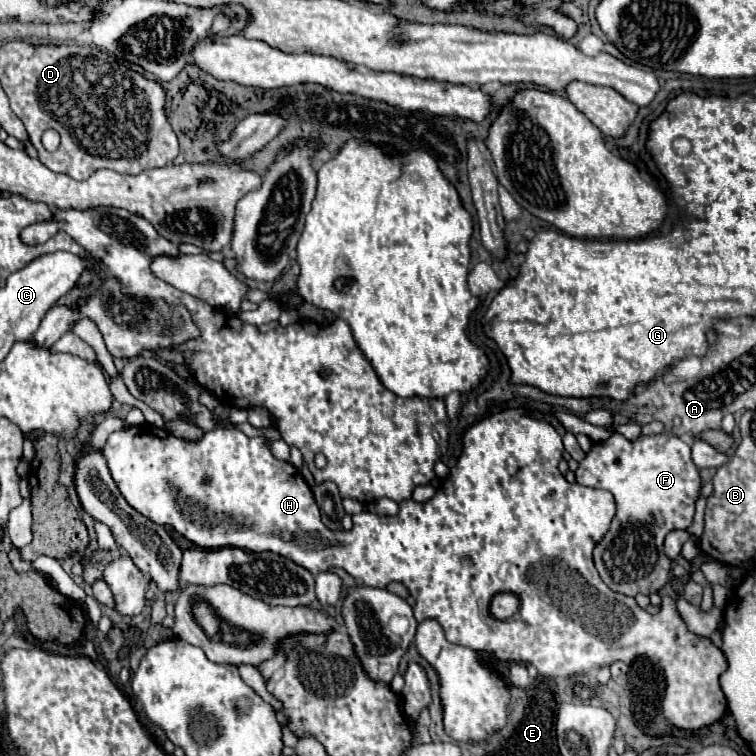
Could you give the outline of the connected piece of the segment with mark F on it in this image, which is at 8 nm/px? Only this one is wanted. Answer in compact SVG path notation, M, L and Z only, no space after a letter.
M616 432L608 440L596 442L592 446L592 450L586 454L586 458L580 462L576 470L576 482L590 488L610 490L616 500L618 510L610 524L610 530L594 548L594 564L604 584L610 590L626 596L636 596L638 592L658 592L668 582L672 568L672 560L664 554L664 538L672 530L690 528L694 520L696 500L700 498L702 478L696 464L692 462L690 446L670 432L662 432L656 436L642 434L638 440L626 440L622 434Z

